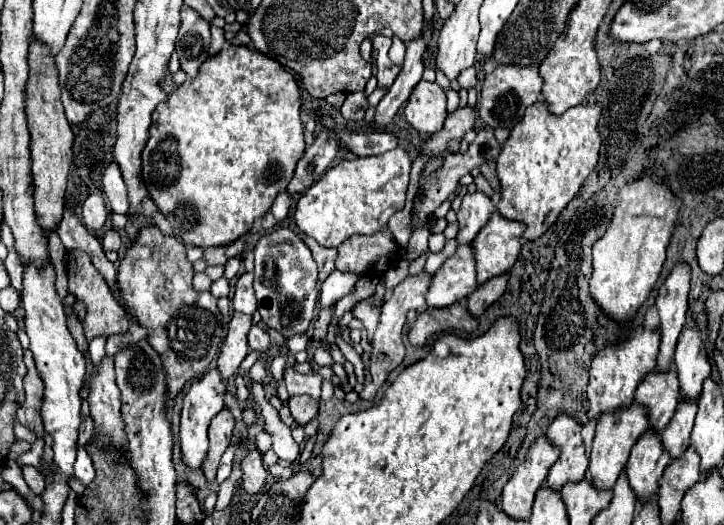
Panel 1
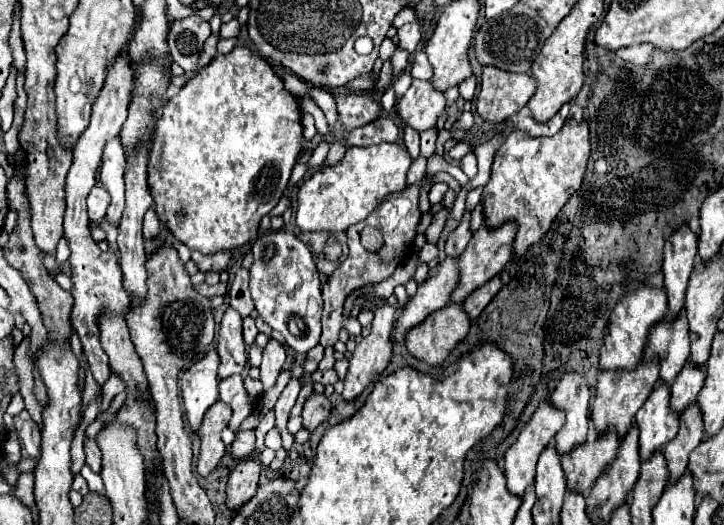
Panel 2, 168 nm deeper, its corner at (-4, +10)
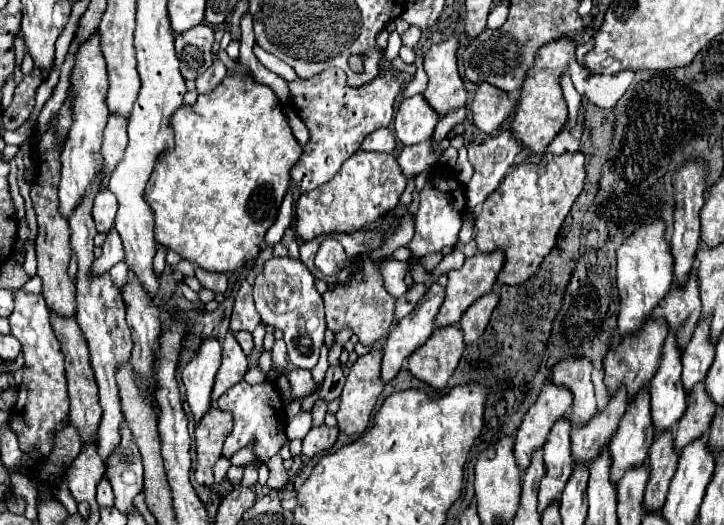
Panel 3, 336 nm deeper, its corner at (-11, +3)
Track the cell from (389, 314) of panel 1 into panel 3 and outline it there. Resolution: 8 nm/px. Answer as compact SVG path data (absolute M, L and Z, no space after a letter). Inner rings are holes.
M370 349L370 353L358 357L358 361L352 365L348 373L340 409L336 411L338 427L346 435L364 433L364 429L368 427L374 403L384 389L380 365L382 349Z

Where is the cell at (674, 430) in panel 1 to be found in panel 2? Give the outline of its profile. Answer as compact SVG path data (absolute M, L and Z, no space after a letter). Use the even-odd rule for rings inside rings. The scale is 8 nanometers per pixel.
M685 364L677 374L677 380L671 384L671 406L677 414L681 414L691 402L697 400L697 394L705 380L705 366L693 368L693 364Z

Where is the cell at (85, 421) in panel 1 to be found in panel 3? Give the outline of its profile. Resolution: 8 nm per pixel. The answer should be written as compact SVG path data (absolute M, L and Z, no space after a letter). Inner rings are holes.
M106 475L98 483L98 495L96 495L96 499L98 499L98 505L102 505L102 507L110 507L114 503L114 491L112 491L112 485L110 485L110 481L108 481Z

